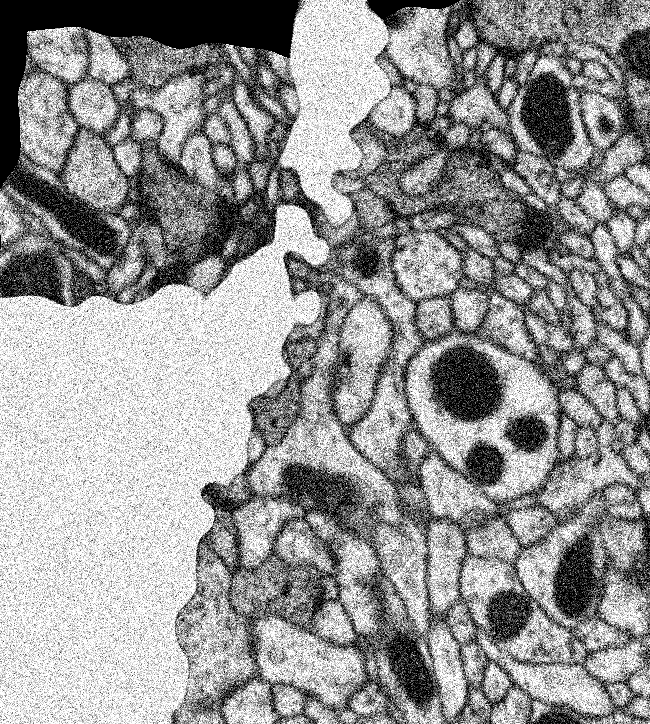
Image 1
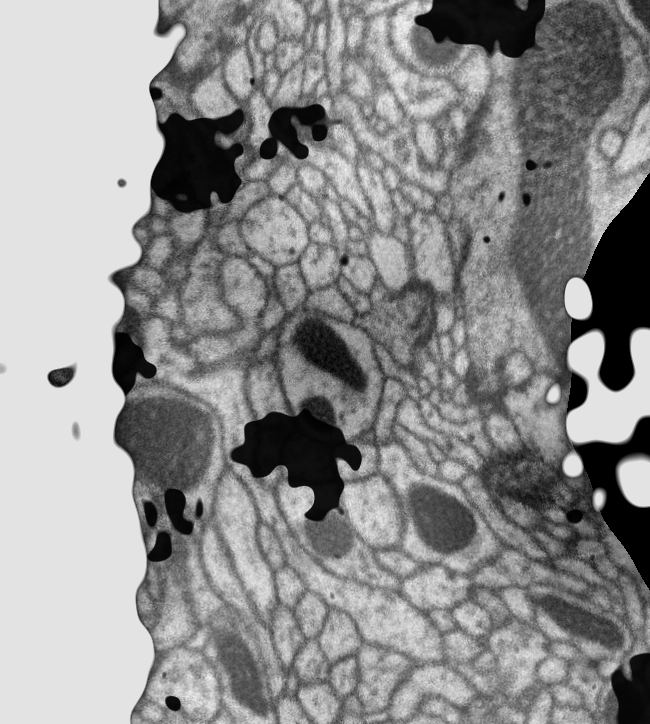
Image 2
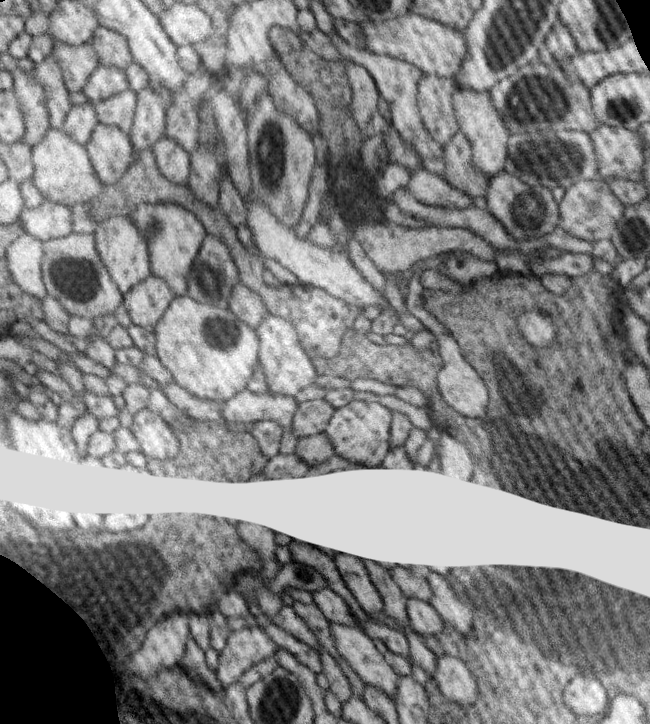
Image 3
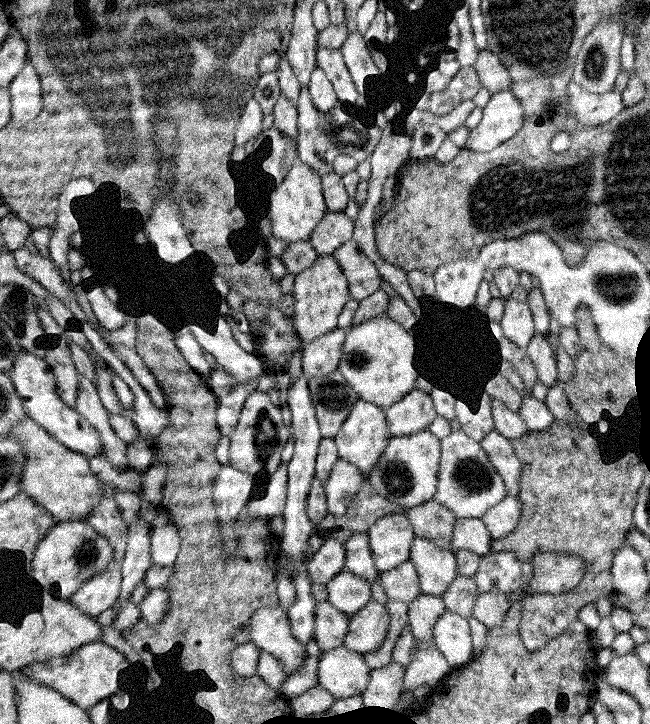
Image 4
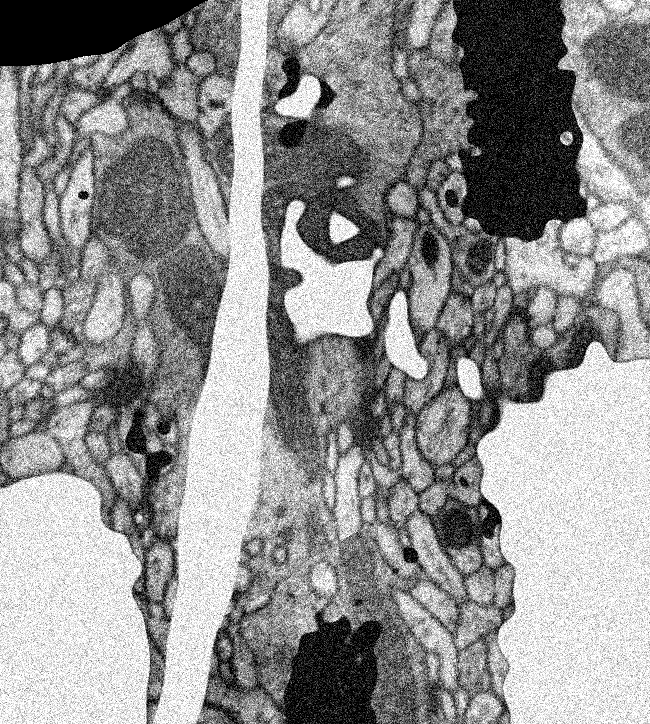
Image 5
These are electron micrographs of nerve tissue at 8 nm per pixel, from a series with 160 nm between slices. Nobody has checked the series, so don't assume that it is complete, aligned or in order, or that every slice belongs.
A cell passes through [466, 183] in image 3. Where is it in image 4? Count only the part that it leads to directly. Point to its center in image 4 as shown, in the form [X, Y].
[62, 364]

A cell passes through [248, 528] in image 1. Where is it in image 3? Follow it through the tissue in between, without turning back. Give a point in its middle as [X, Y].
[396, 81]

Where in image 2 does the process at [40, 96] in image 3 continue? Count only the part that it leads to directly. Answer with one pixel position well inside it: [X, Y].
[436, 681]

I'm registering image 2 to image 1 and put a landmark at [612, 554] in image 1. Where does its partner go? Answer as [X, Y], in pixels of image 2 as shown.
[434, 492]

